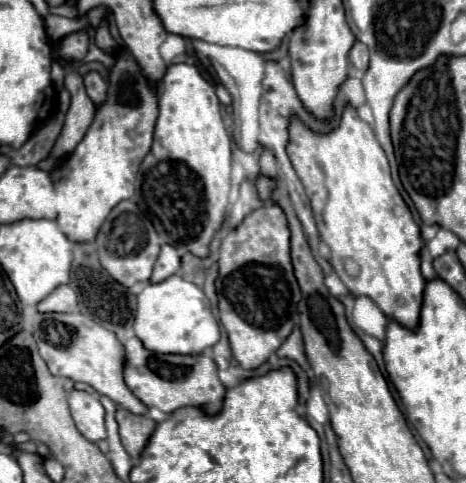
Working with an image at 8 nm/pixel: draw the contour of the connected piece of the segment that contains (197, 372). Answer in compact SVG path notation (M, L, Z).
M129 338L125 342L127 350L127 366L125 366L125 382L129 390L147 406L155 406L165 414L175 412L183 406L205 406L201 408L205 414L221 412L225 386L217 376L217 364L209 354L199 356L179 356L179 354L155 354L149 352L141 340Z

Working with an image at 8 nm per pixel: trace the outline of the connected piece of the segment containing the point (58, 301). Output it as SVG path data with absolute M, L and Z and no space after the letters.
M61 286L53 290L41 304L37 304L39 312L75 312L77 308L77 294L71 286Z

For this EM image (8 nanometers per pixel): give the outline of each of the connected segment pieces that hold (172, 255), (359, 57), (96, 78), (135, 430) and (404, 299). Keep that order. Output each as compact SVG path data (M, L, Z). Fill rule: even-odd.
M165 244L165 246L161 246L161 254L159 254L159 258L157 258L155 266L153 266L153 274L151 274L149 282L157 284L161 280L167 280L169 276L177 274L179 268L181 268L181 258L179 258L177 248Z
M357 40L353 44L353 48L349 50L349 62L351 62L351 66L355 66L359 70L367 68L367 64L369 64L369 52L367 52L367 48L365 48L363 42Z
M89 72L83 80L85 80L87 96L95 102L95 106L101 106L107 96L107 82L99 76L99 72Z
M117 408L115 420L119 424L119 436L121 436L125 450L137 462L141 450L145 448L145 444L151 436L151 432L155 430L155 422L151 418L145 418L145 416L131 414L125 408Z
M345 106L339 128L329 134L313 132L297 116L291 116L287 156L305 186L321 240L331 248L331 266L337 272L337 277L325 279L331 295L339 297L351 293L353 296L369 296L387 318L397 320L405 328L415 328L419 322L425 288L425 278L421 276L419 262L419 250L423 246L423 240L419 234L419 226L409 212L409 206L403 202L399 190L391 180L387 156L377 144L373 128L357 116L353 106Z

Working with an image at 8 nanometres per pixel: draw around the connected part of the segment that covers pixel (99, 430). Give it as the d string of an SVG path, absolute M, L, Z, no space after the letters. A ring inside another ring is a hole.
M71 390L69 408L77 430L89 442L99 442L105 438L105 410L97 398L93 398L87 392Z

